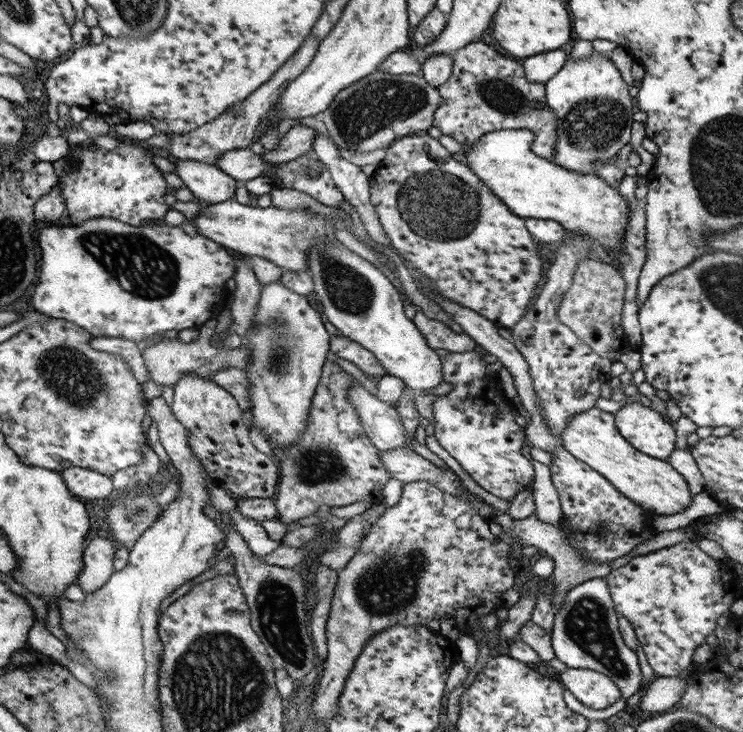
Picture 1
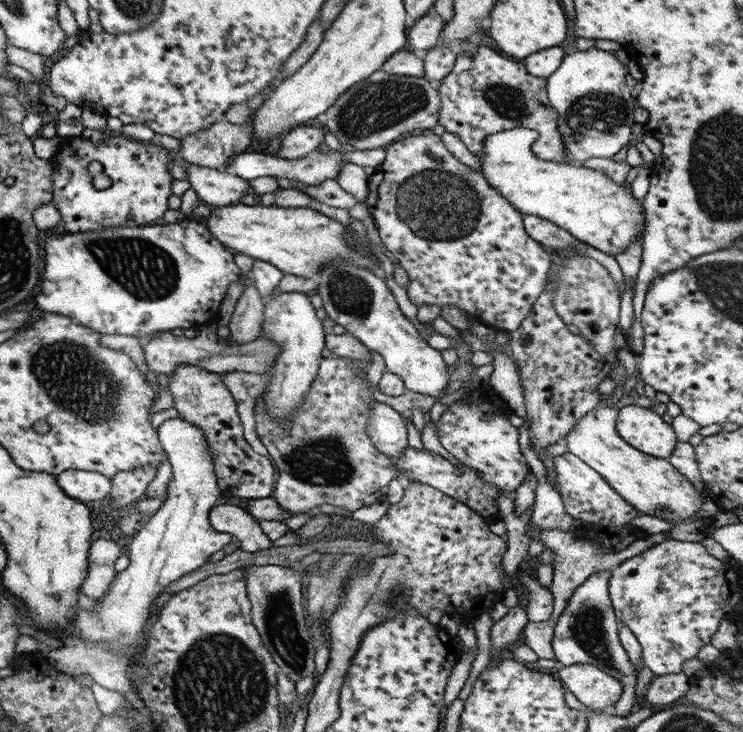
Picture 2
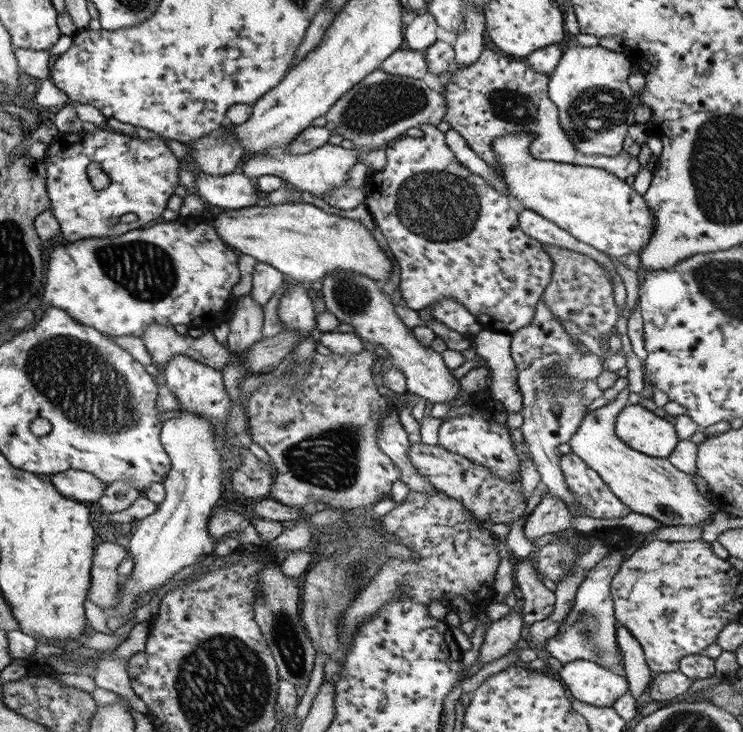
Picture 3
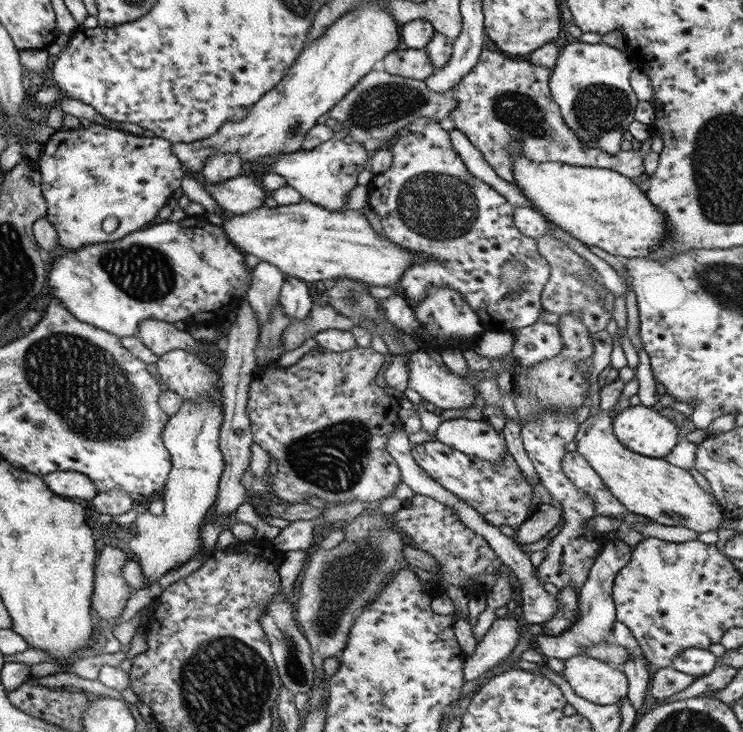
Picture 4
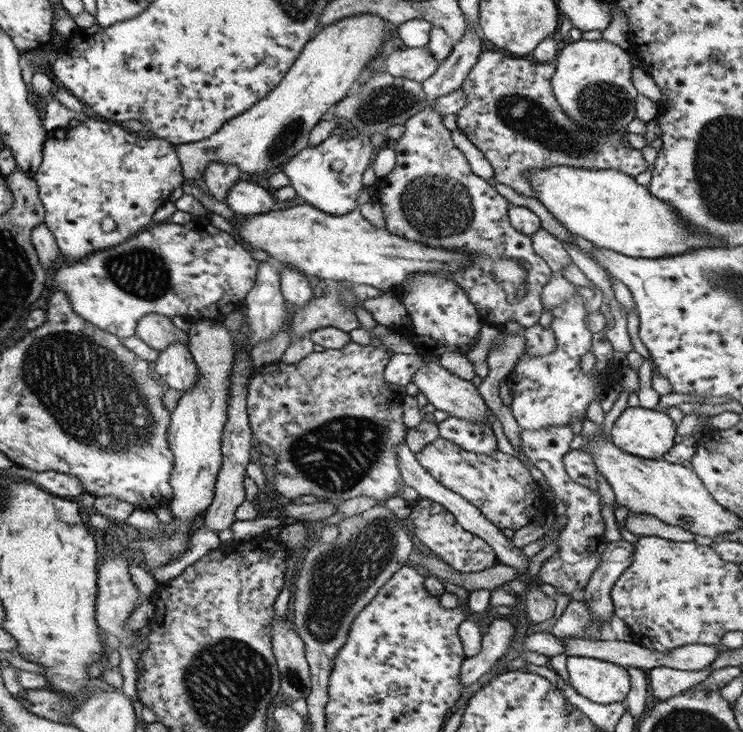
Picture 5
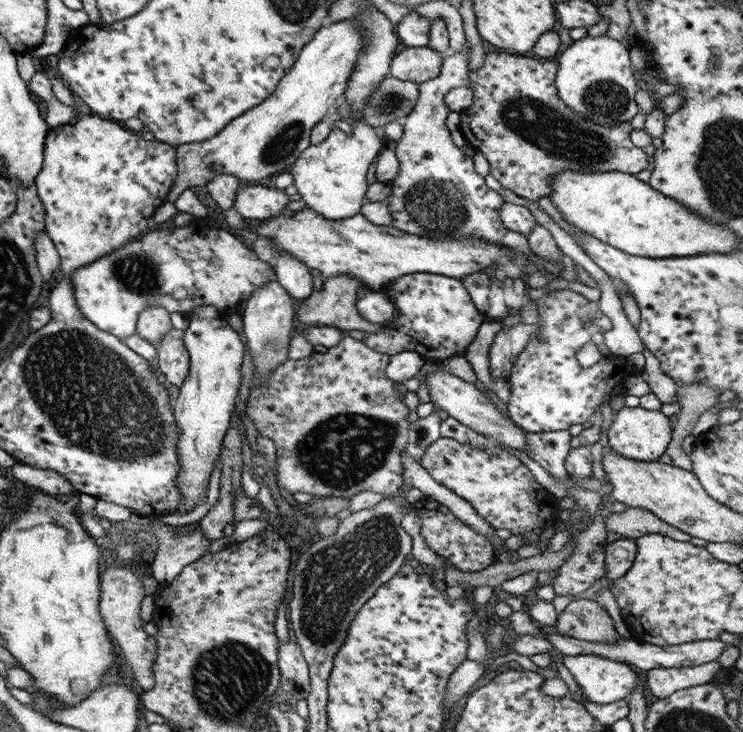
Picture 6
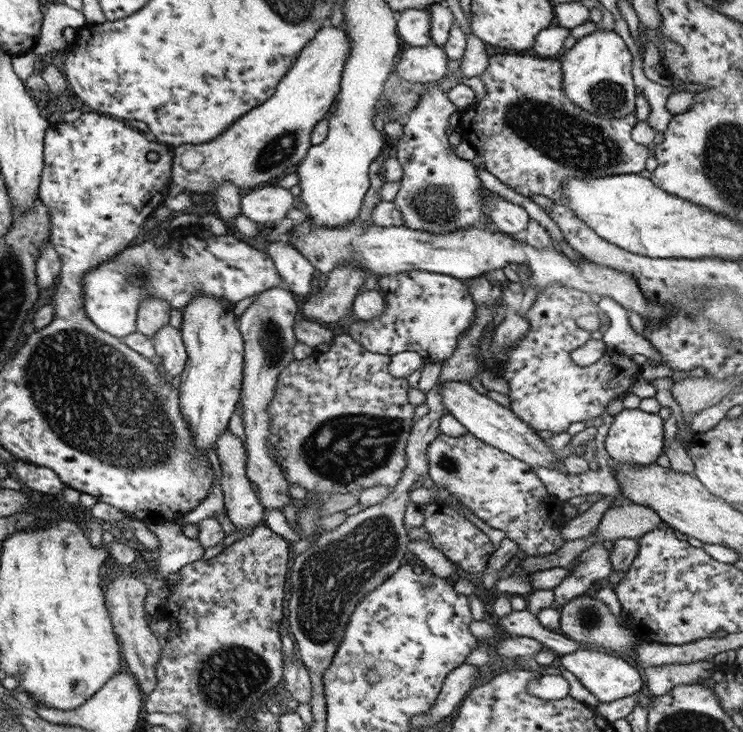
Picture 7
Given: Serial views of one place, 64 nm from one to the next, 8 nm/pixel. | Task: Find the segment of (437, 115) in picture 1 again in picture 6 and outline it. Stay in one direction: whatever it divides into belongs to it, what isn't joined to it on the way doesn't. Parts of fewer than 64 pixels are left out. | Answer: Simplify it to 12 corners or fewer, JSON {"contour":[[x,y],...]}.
{"contour":[[485,53],[458,130],[503,188],[637,174],[631,122],[558,100],[556,63]]}

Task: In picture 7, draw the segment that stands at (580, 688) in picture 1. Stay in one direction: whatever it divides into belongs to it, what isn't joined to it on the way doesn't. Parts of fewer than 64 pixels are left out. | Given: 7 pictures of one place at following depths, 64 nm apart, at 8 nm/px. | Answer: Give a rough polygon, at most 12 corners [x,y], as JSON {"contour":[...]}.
{"contour":[[579,649],[557,656],[600,703],[637,693],[630,660]]}

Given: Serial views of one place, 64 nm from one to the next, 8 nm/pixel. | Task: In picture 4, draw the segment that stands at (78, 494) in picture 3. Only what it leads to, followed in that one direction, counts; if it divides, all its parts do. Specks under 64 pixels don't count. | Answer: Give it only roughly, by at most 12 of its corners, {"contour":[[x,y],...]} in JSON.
{"contour":[[80,472],[42,475],[53,494],[91,501],[95,485]]}

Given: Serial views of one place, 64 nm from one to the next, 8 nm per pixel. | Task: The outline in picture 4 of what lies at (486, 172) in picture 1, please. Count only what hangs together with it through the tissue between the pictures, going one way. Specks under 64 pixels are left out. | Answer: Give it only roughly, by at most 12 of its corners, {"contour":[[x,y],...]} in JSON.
{"contour":[[532,163],[519,192],[583,245],[646,257],[664,214],[608,169]]}

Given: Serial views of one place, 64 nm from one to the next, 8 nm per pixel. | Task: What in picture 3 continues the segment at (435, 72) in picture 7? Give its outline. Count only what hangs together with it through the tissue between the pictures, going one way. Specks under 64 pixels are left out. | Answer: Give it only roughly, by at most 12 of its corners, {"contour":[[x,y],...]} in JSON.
{"contour":[[397,49],[381,64],[387,74],[421,79],[423,52]]}

